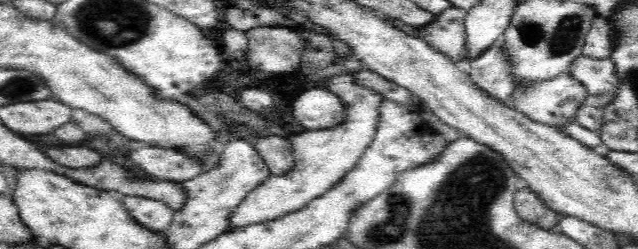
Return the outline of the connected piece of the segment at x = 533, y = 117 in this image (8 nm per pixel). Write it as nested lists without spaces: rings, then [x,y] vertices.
[[[568,69],[546,79],[532,80],[526,78],[520,80],[504,103],[534,123],[546,125],[546,127],[565,133],[570,125],[578,124],[578,113],[582,111],[582,105],[586,105],[588,97],[590,97],[588,86],[574,76],[574,70]]]

